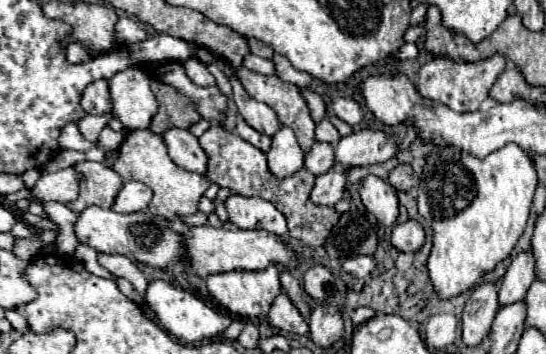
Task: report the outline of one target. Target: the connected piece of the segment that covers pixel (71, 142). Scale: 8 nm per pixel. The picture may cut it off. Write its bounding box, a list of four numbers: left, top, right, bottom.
[59,124,95,152]

